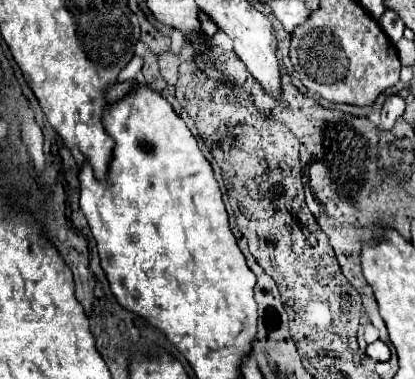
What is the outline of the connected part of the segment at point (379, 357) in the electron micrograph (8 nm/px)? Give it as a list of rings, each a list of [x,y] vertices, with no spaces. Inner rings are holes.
[[[377,339],[377,341],[371,343],[371,345],[367,345],[367,355],[369,355],[373,361],[389,361],[389,357],[391,357],[389,347],[387,347],[381,339]]]

